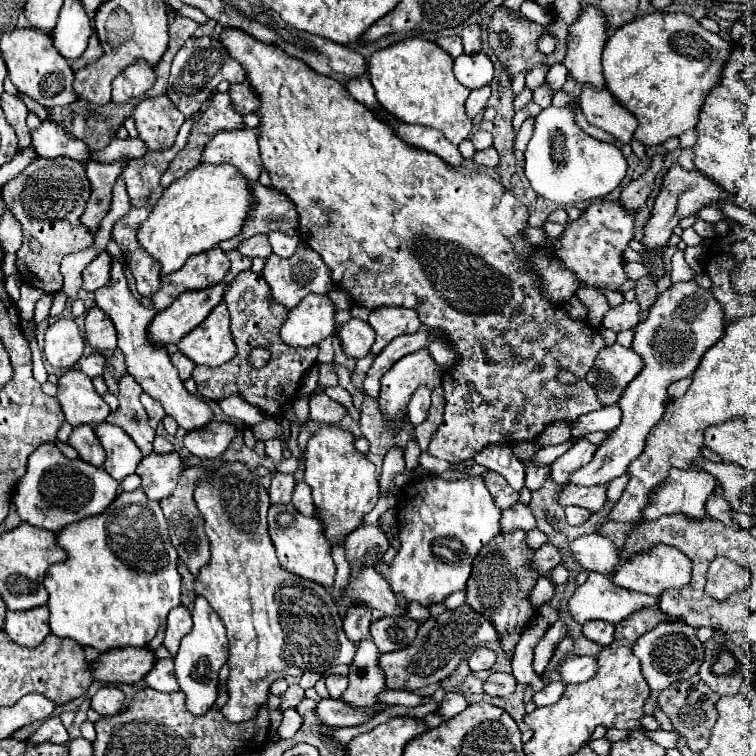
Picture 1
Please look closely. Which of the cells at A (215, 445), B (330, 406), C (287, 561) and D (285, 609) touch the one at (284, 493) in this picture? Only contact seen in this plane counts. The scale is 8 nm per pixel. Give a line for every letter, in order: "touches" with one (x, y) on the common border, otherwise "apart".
A: apart
B: apart
C: touches (281, 503)
D: touches (269, 496)

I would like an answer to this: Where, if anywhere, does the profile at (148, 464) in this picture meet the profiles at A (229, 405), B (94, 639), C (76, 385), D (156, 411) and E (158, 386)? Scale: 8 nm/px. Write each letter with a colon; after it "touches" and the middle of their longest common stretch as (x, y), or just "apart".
A: apart
B: touches (147, 495)
C: apart
D: apart
E: apart

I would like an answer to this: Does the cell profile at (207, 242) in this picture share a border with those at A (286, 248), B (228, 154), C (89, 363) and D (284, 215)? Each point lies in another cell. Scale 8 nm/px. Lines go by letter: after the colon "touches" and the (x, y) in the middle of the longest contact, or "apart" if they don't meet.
A: apart
B: touches (228, 163)
C: apart
D: touches (247, 215)

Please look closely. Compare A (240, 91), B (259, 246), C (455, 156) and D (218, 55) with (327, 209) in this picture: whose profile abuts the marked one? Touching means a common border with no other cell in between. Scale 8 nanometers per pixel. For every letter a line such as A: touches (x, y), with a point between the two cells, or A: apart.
A: touches (255, 94)
B: apart
C: touches (420, 147)
D: touches (233, 57)

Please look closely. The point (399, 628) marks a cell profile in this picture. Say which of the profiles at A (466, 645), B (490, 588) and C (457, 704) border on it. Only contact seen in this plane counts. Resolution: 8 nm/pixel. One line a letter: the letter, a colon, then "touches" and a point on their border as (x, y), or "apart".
A: touches (413, 639)
B: apart
C: apart

